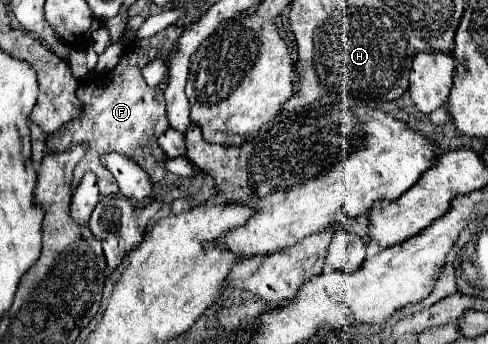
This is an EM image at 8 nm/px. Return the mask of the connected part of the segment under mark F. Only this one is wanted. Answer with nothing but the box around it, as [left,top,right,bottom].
[46,26,184,196]

